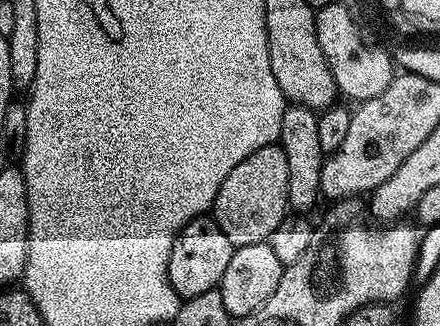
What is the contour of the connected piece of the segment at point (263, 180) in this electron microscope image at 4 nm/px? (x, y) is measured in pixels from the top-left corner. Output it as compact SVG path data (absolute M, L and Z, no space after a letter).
M280 144L268 145L243 159L219 187L211 216L234 247L266 243L290 212L287 195L287 155Z

